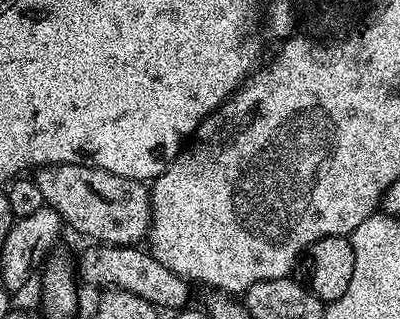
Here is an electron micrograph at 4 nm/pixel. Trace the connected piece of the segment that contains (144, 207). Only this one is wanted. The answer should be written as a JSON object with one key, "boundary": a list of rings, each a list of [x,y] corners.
{"boundary":[[[42,164],[36,172],[35,179],[46,205],[56,210],[68,227],[70,224],[79,235],[86,236],[89,242],[137,246],[148,237],[153,217],[153,197],[148,183],[123,178],[91,164]]]}

